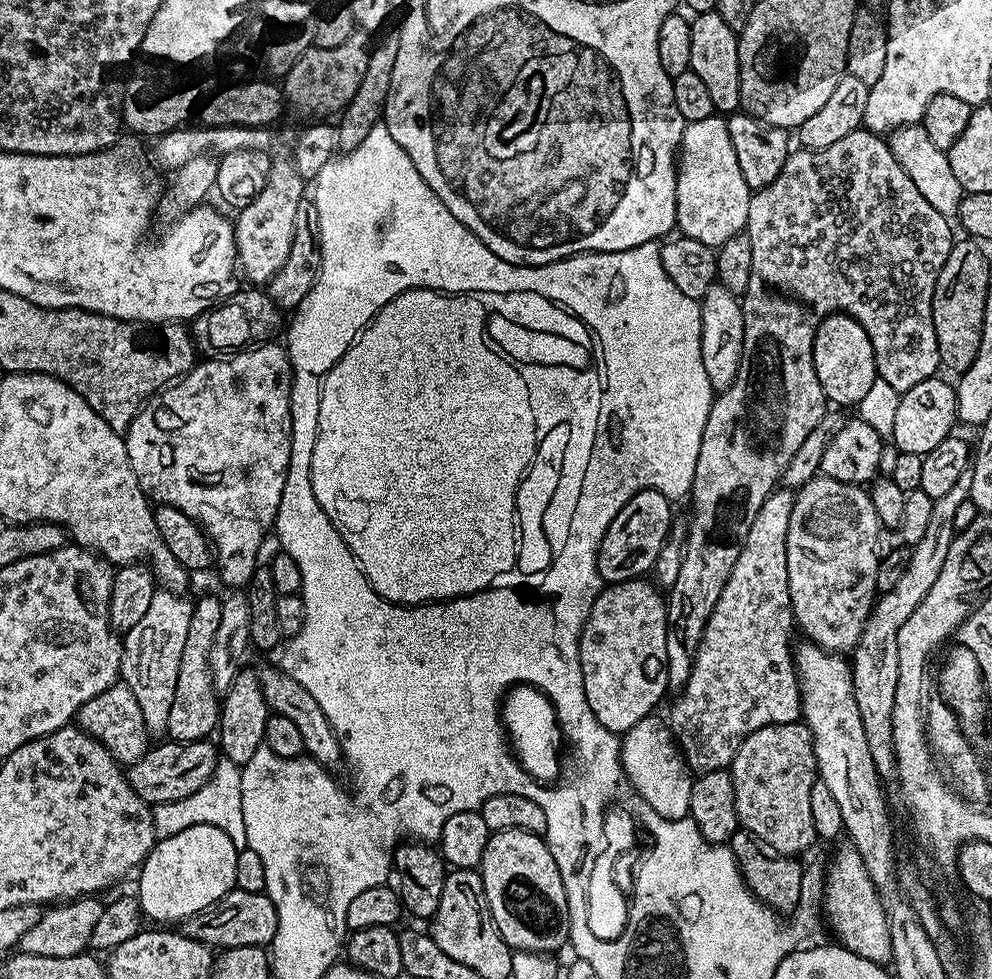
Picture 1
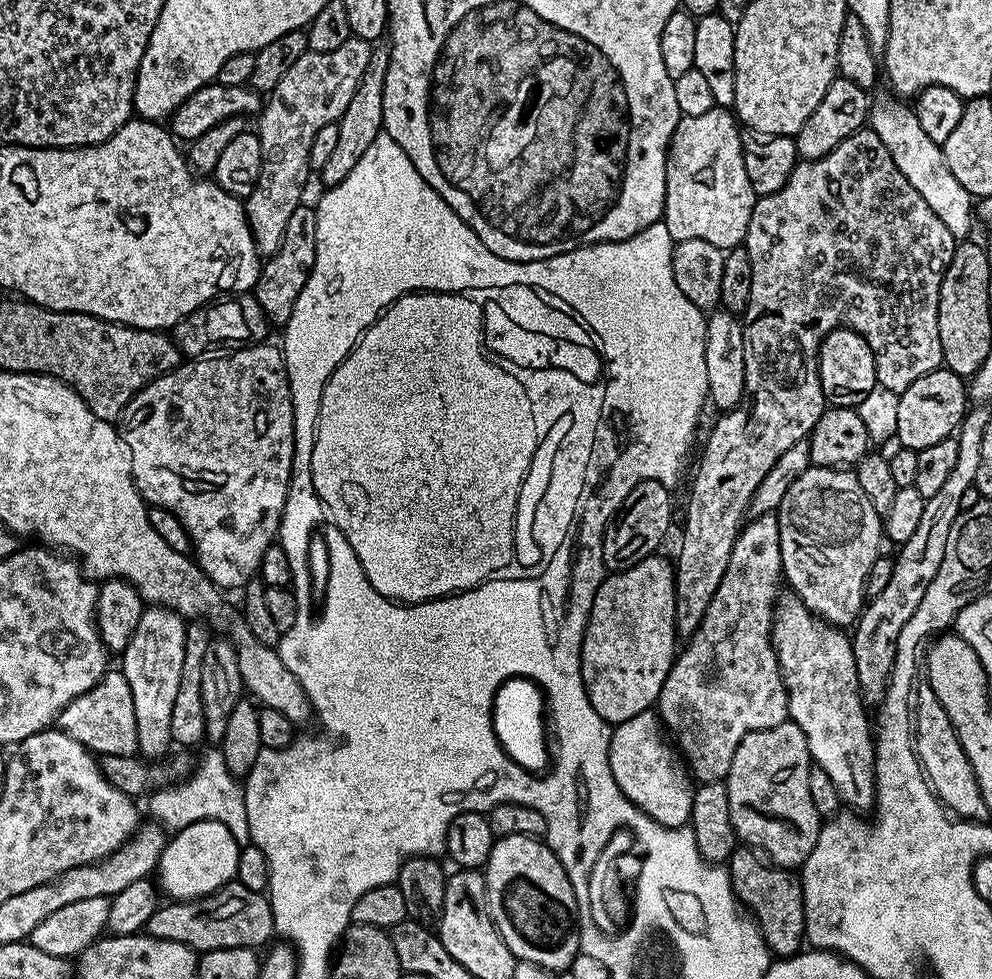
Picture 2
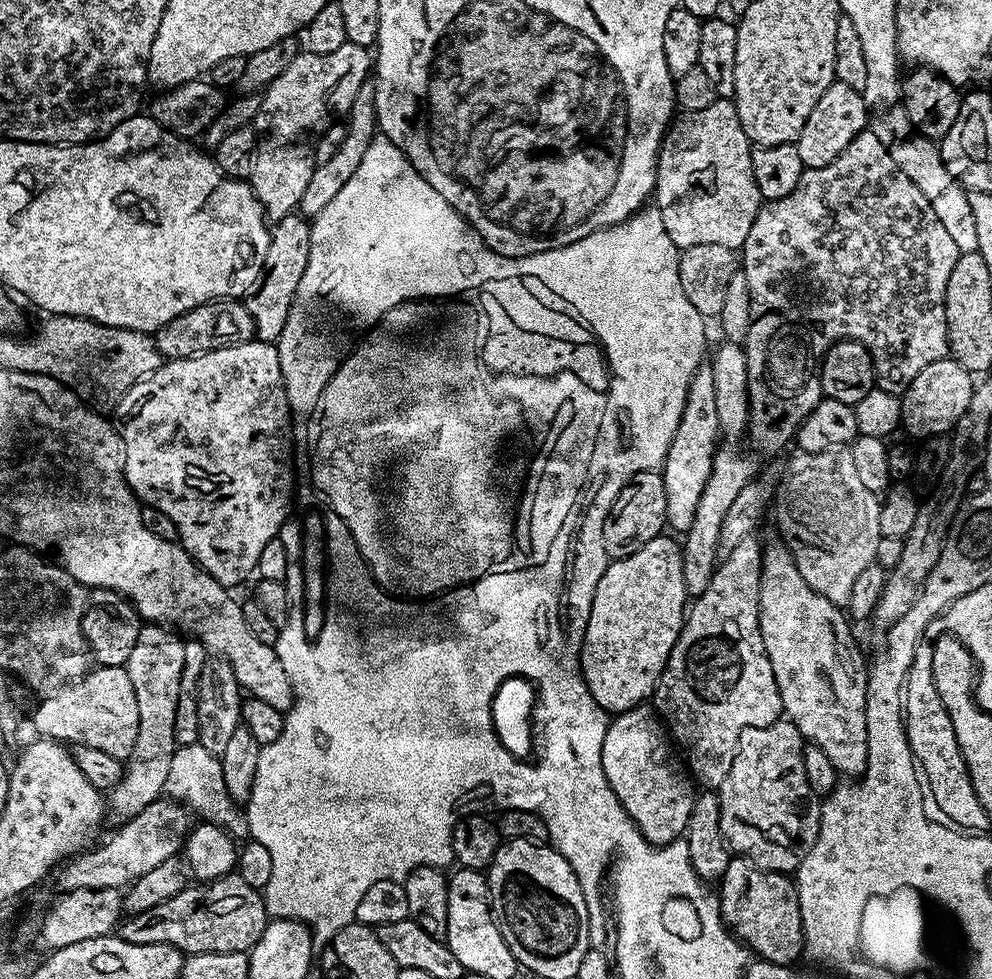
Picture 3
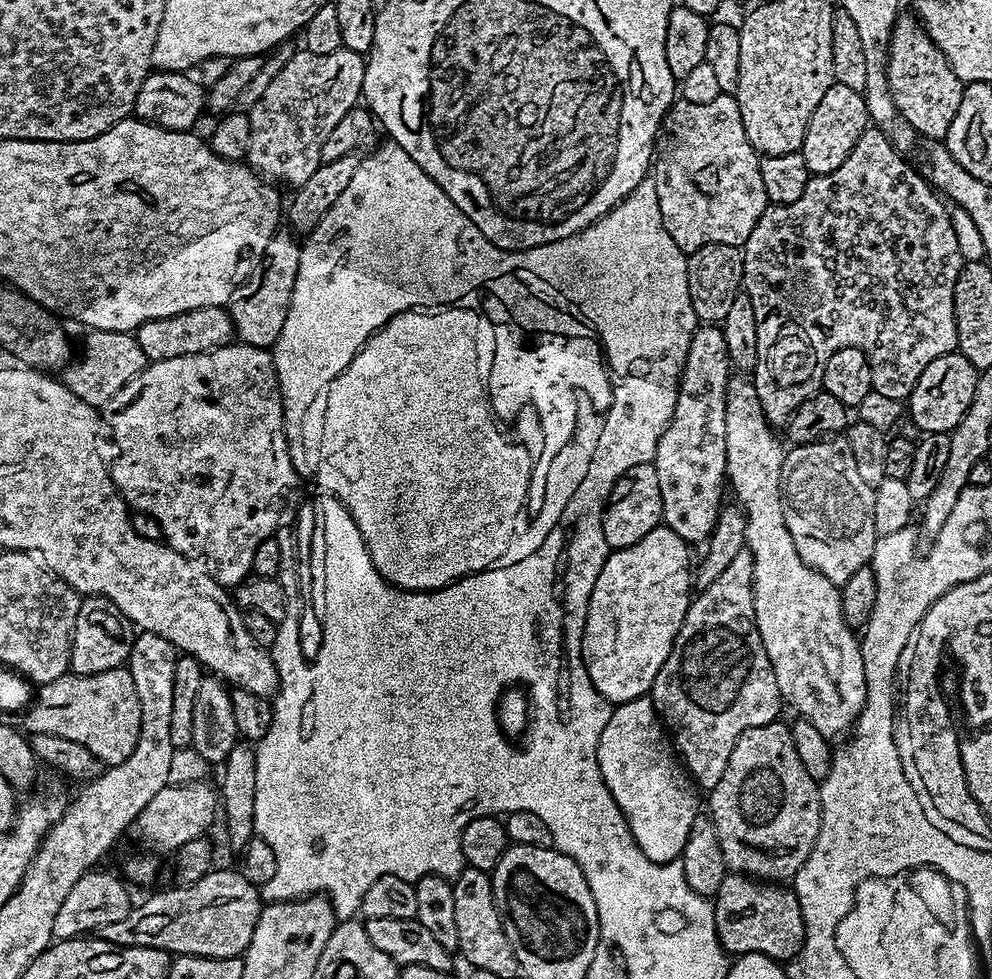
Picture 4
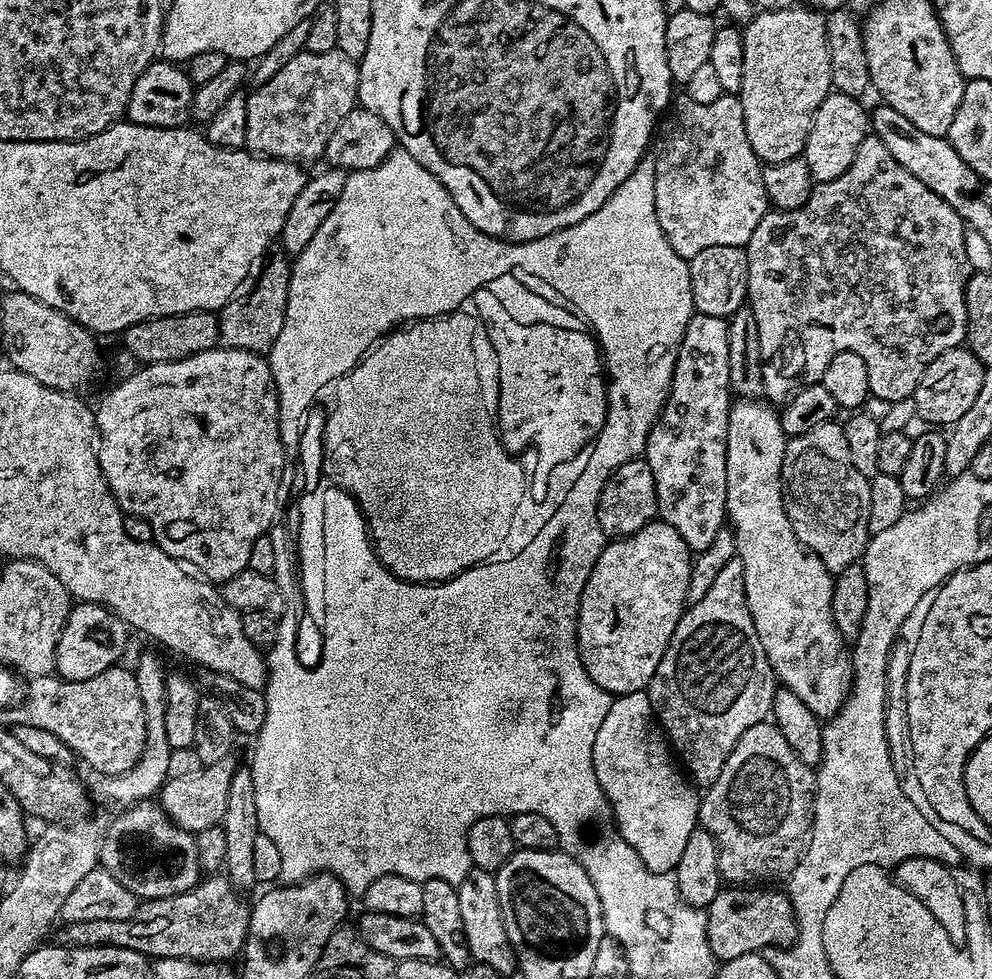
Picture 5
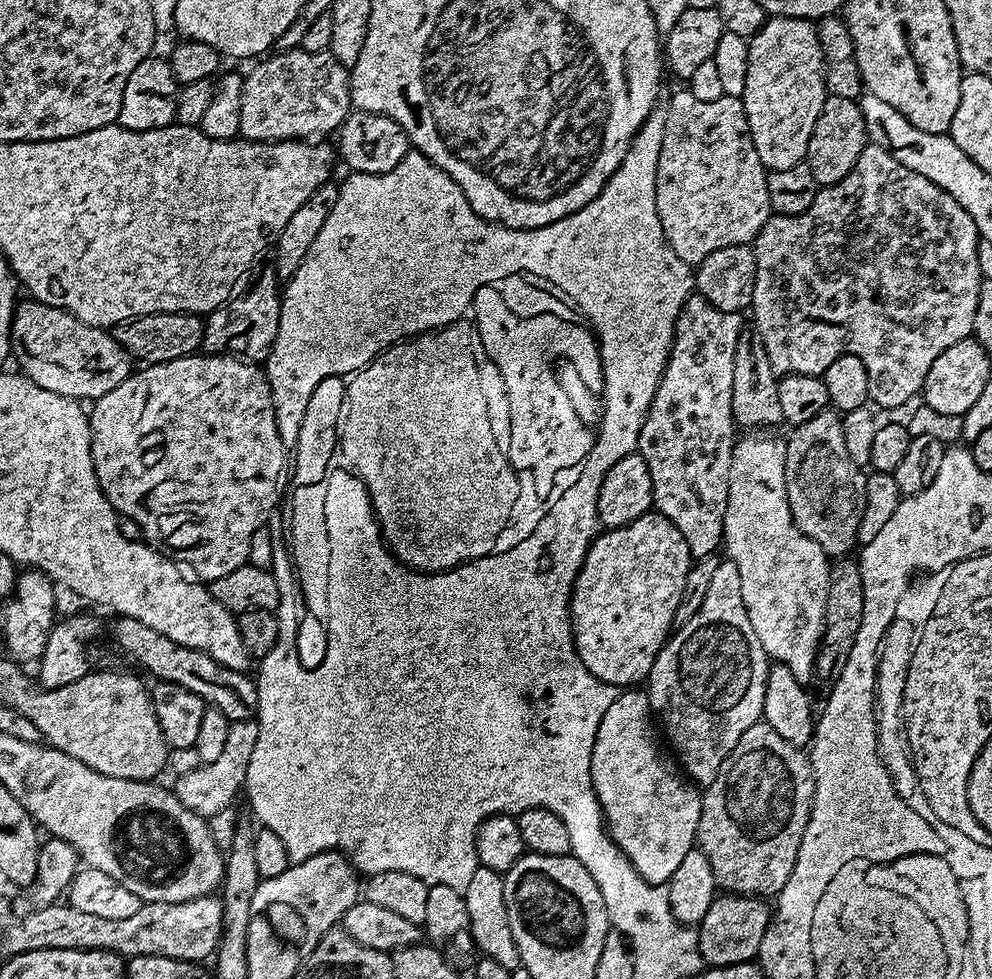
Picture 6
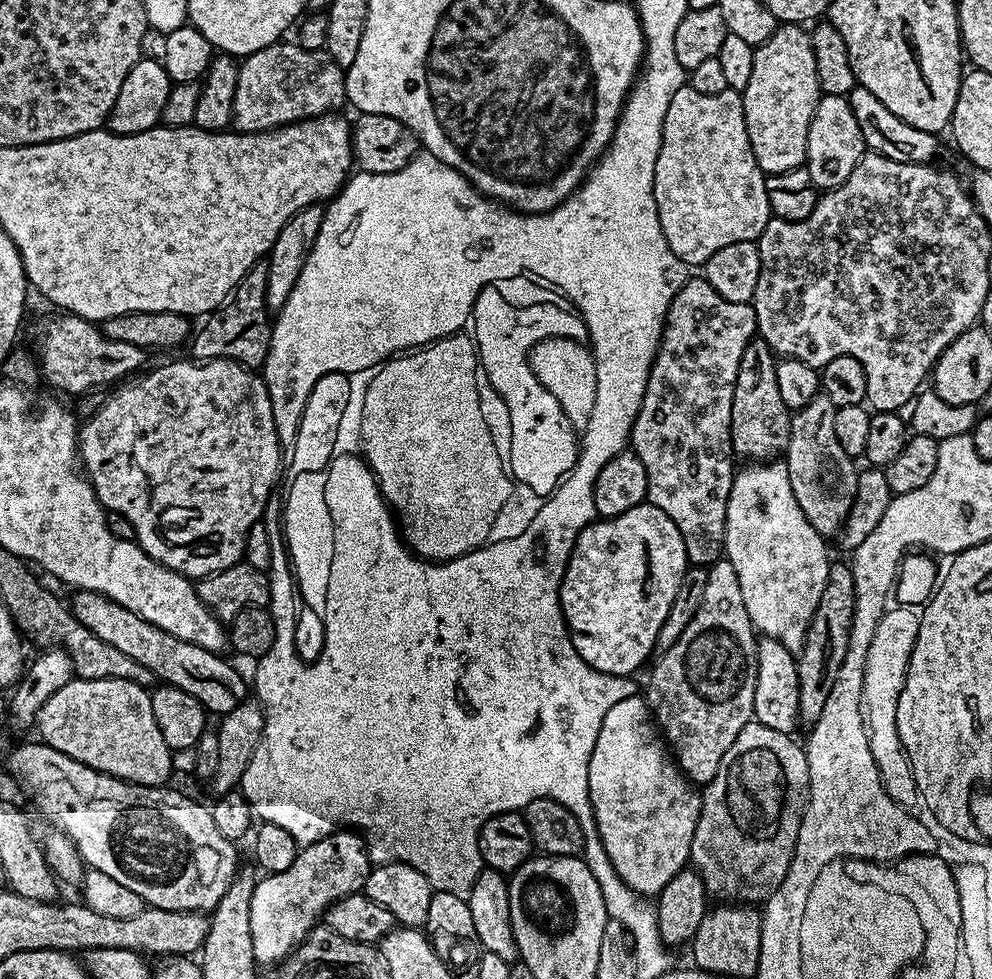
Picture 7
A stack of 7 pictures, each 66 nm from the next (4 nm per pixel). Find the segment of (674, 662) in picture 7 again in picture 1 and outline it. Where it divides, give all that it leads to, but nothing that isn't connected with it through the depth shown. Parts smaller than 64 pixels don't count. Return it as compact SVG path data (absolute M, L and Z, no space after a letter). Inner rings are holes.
M788 490L771 492L766 498L766 502L762 502L762 510L758 510L758 514L750 522L750 534L746 534L746 542L742 546L742 554L738 554L738 562L734 562L734 570L730 570L730 578L726 580L726 587L722 590L722 598L718 598L718 606L714 606L714 614L710 614L710 622L706 624L706 630L700 639L700 645L696 648L696 661L690 670L690 678L685 682L684 687L679 689L677 696L680 697L672 704L672 720L670 719L672 735L676 737L676 743L680 746L684 760L688 763L688 767L693 773L699 774L713 772L714 770L731 769L732 760L736 757L738 746L742 746L742 742L754 730L765 728L768 724L794 724L801 719L800 677L796 674L796 662L792 644L794 619L786 570L787 527L790 524L793 497L793 493Z

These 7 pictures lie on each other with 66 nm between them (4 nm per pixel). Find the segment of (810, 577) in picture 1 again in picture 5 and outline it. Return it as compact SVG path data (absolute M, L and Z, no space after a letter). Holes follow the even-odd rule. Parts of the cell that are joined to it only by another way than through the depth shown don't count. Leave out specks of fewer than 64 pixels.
M831 420L816 426L806 434L793 436L786 443L783 456L783 500L791 528L801 545L827 566L828 570L837 573L859 561L870 539L870 486L869 477L858 474L850 461L850 448L847 445L844 427Z

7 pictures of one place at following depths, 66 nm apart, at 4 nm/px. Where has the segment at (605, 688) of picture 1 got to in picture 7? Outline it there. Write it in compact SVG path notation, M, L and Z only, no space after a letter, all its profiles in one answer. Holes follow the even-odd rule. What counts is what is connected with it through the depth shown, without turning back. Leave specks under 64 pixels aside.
M645 502L626 510L626 514L600 518L588 524L578 534L576 545L568 559L568 565L564 571L562 586L560 587L560 608L564 612L564 621L568 624L568 630L572 633L574 650L578 650L578 654L583 660L602 674L610 674L611 676L632 676L636 674L636 671L644 663L646 663L645 665L649 663L648 655L653 655L656 652L656 639L670 614L670 606L674 606L674 598L682 586L684 574L689 567L686 546L682 534L678 534L678 526L674 526L674 522L670 522L670 518L666 518L666 514L662 514L662 510L658 510L658 506Z

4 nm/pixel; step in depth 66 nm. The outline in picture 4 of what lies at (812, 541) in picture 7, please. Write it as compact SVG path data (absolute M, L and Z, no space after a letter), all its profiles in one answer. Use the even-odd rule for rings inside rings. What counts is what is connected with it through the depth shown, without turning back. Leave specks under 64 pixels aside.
M732 374L728 377L728 389L726 390L726 462L728 463L728 474L726 477L727 483L730 485L730 492L732 492L736 497L734 497L735 503L738 507L744 511L744 543L746 545L746 550L752 555L752 561L754 562L754 578L752 579L752 593L754 594L754 618L756 619L756 625L758 626L758 634L762 638L762 646L766 650L766 658L770 658L770 666L774 670L774 678L778 682L778 690L780 691L780 699L783 701L785 705L788 704L790 707L796 711L795 715L797 717L803 718L811 722L815 729L819 730L823 736L827 736L829 738L835 738L835 736L843 737L845 733L851 729L852 725L855 724L856 719L858 718L858 714L862 710L862 706L864 705L864 699L866 698L866 678L864 677L864 671L862 670L862 654L860 653L860 642L857 636L857 633L853 631L853 629L848 627L848 624L842 618L842 606L840 605L840 590L838 585L834 582L828 580L828 578L824 577L821 573L818 572L816 569L812 569L811 566L807 565L806 562L802 560L798 556L798 552L794 546L794 539L790 536L790 531L787 530L786 521L783 518L782 514L782 498L780 497L780 479L782 478L782 468L783 468L783 460L786 453L785 445L782 443L780 445L780 440L778 437L775 436L773 425L769 424L768 419L764 416L764 411L762 410L762 402L758 402L758 390L755 386L753 386L751 379L747 375L744 374Z

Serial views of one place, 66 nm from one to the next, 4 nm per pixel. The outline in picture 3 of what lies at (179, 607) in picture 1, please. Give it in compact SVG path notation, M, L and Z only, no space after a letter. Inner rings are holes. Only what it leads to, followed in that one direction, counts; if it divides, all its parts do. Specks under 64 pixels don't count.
M145 623L138 634L138 642L134 642L134 651L126 665L130 674L130 683L134 686L134 698L138 702L138 742L134 742L134 750L124 765L124 776L118 786L114 786L106 796L106 804L117 816L117 821L129 820L137 816L143 808L161 799L166 786L166 774L169 773L171 759L177 750L174 738L174 714L178 711L178 690L182 682L182 658L185 641L175 631L158 624Z

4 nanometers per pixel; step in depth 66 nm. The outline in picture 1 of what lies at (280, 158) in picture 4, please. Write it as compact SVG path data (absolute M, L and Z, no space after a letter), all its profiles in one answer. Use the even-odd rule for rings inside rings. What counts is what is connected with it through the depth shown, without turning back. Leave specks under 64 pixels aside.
M359 30L346 38L342 46L334 46L334 50L312 47L309 52L302 54L302 59L294 65L294 70L283 77L282 91L287 107L291 111L293 108L300 116L312 116L308 118L332 118L343 112L366 74L369 51L369 33ZM273 159L272 169L262 188L262 194L250 202L250 206L239 209L234 216L236 229L236 262L239 271L252 286L264 286L290 258L290 246L294 242L294 218L298 206L306 199L306 182L292 165L291 159Z

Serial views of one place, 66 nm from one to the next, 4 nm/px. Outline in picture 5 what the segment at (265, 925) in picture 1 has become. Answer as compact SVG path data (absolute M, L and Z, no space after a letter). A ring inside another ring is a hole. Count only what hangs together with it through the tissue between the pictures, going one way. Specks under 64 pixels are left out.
M212 874L201 879L192 889L182 894L174 894L157 900L144 900L130 918L111 920L97 918L84 922L70 922L61 927L60 936L65 945L73 948L90 946L118 946L126 950L141 952L145 958L186 958L187 960L231 961L231 956L241 955L244 939L248 936L249 901L244 901L241 893L223 874Z

